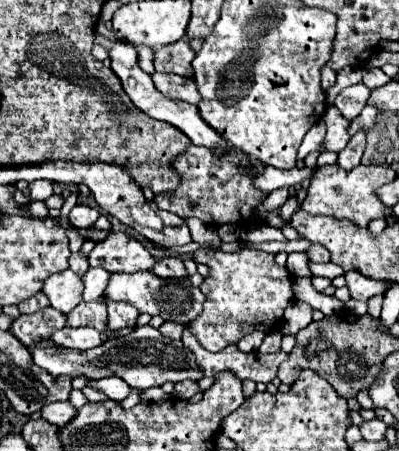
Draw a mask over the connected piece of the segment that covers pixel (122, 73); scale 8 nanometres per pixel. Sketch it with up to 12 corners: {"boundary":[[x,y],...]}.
{"boundary":[[111,43],[111,69],[139,111],[171,123],[193,145],[229,145],[197,117],[197,107],[159,93],[129,43]]}

